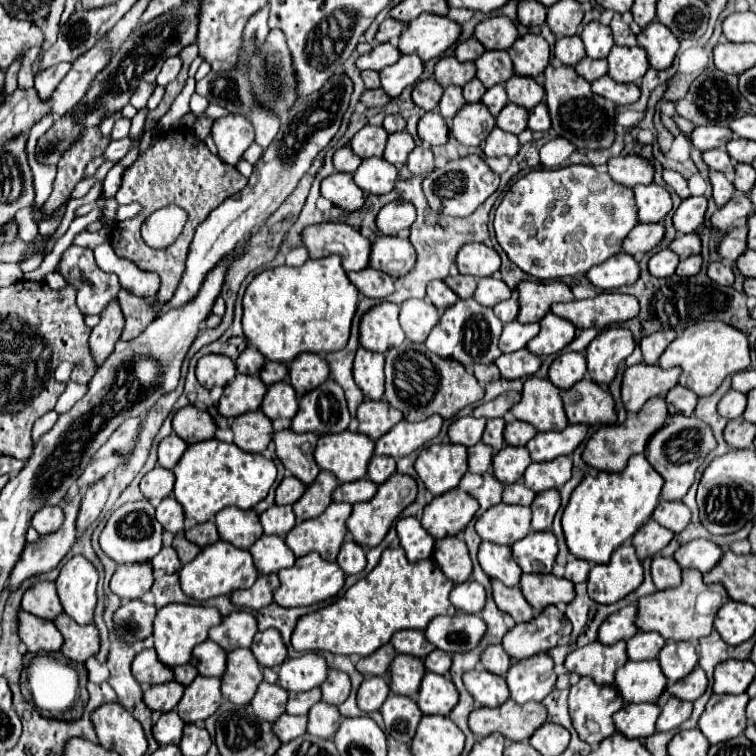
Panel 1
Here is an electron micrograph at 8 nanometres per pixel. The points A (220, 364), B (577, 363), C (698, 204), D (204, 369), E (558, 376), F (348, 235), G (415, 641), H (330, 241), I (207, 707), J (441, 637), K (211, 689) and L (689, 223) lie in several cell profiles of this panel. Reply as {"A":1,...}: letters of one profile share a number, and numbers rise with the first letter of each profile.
{"A":1,"B":2,"C":3,"D":1,"E":2,"F":4,"G":5,"H":4,"I":6,"J":7,"K":6,"L":3}

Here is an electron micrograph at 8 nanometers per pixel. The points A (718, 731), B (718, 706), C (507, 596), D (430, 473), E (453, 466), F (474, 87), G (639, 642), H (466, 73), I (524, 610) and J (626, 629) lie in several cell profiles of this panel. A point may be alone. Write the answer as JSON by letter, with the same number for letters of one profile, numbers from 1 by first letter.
{"A":1,"B":1,"C":2,"D":3,"E":3,"F":4,"G":5,"H":6,"I":2,"J":7}

